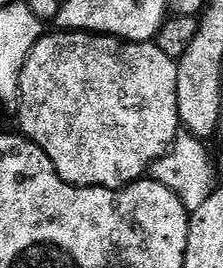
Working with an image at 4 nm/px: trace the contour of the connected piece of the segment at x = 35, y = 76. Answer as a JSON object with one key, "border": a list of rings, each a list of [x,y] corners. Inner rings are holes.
{"border":[[[57,32],[58,34],[43,33],[38,43],[32,47],[23,64],[22,75],[19,76],[18,122],[21,133],[31,138],[37,146],[44,148],[48,160],[56,168],[56,172],[65,182],[73,186],[99,186],[109,190],[119,190],[140,178],[147,177],[150,165],[160,160],[174,145],[175,138],[180,133],[178,121],[178,105],[176,104],[176,76],[178,75],[178,63],[175,59],[164,56],[160,48],[154,42],[127,42],[121,38],[96,34],[93,32]]]}

